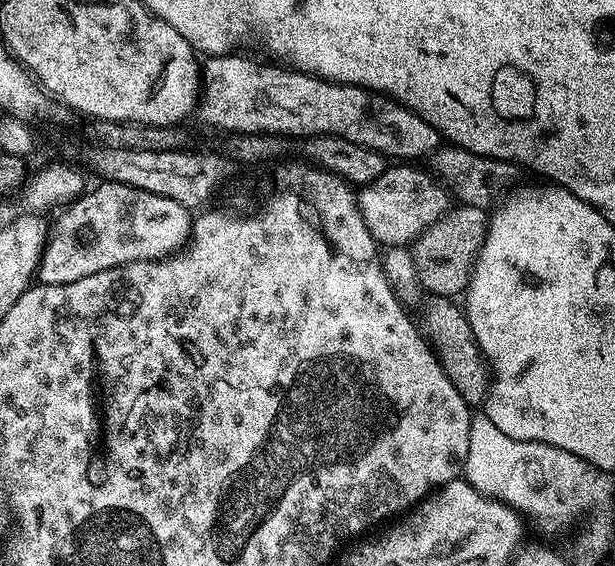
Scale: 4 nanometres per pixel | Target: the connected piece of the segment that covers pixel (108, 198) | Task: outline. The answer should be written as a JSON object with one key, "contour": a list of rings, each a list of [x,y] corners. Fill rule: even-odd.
{"contour":[[[102,181],[99,184],[96,189],[91,188],[63,208],[58,219],[51,224],[38,264],[36,277],[39,282],[48,285],[70,284],[72,281],[78,281],[80,277],[88,277],[122,264],[135,263],[138,260],[162,259],[185,246],[194,227],[189,208],[171,198],[161,197],[160,194],[150,193],[136,186],[129,186],[127,183]]]}

